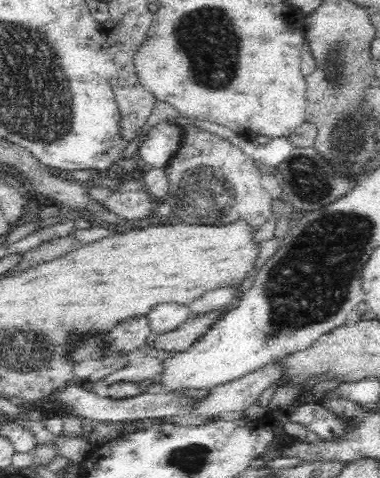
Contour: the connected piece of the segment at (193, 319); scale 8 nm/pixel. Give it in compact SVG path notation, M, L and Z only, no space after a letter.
M222 306L207 313L193 313L175 331L160 335L151 340L158 349L163 349L169 354L177 354L189 349L200 336L209 331L231 307Z

